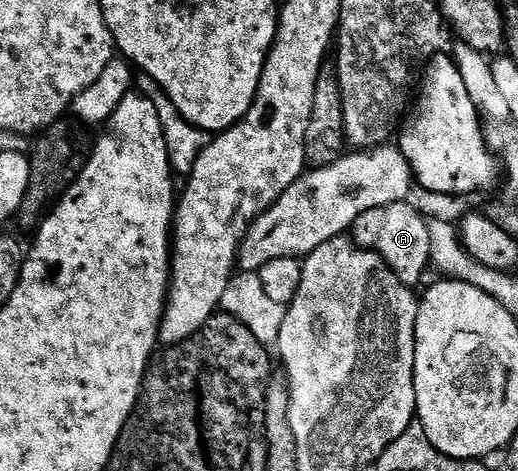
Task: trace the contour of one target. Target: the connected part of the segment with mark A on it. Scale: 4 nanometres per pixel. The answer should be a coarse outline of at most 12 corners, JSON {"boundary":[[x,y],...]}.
{"boundary":[[409,201],[354,222],[358,246],[405,286],[431,269],[430,222]]}

